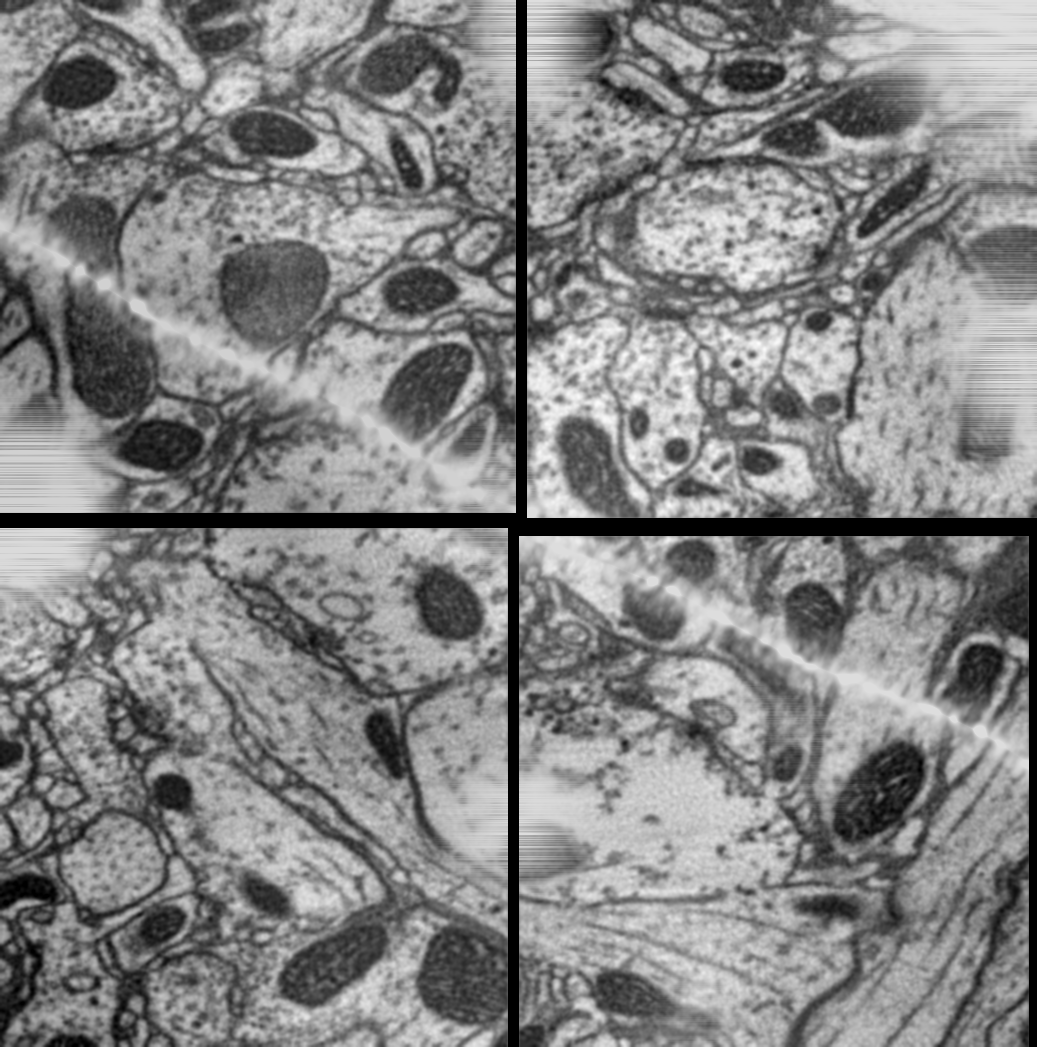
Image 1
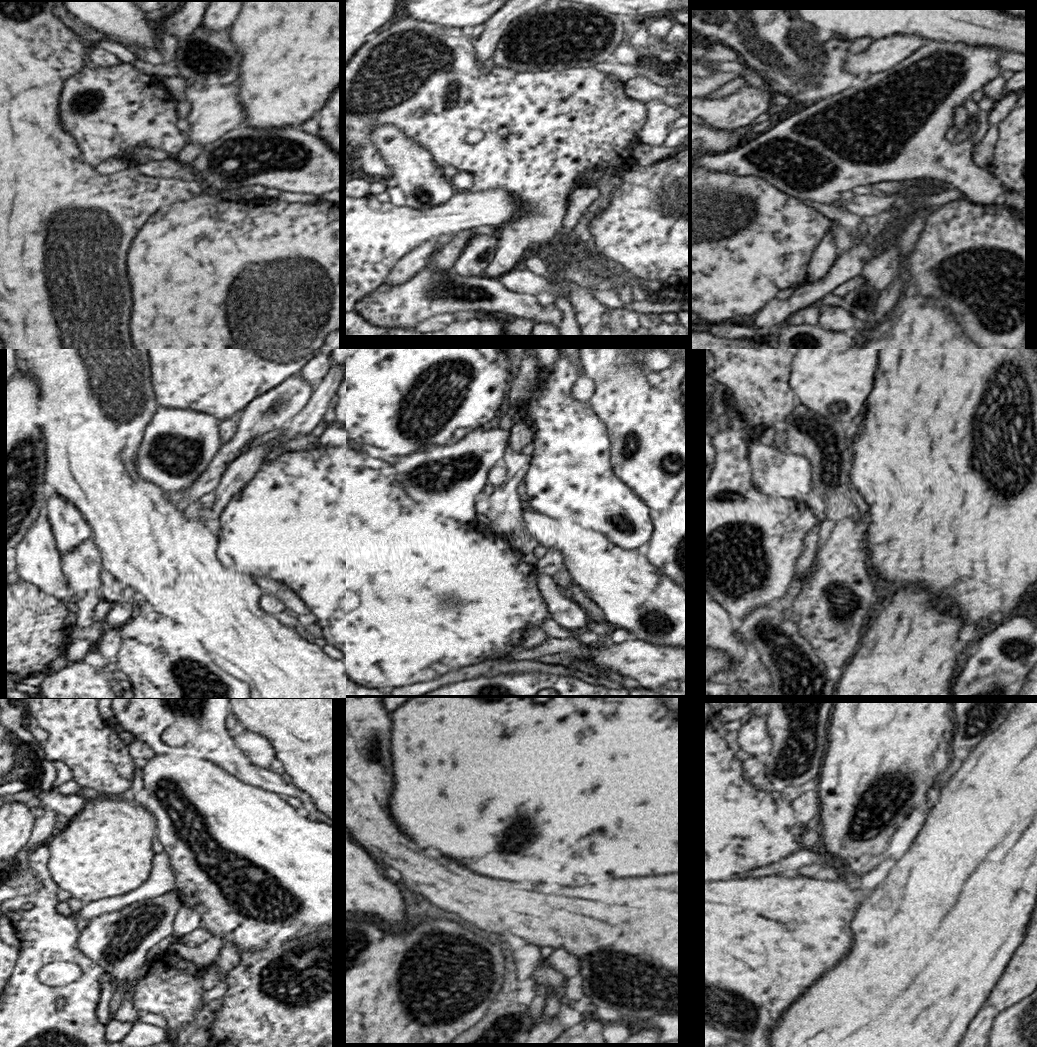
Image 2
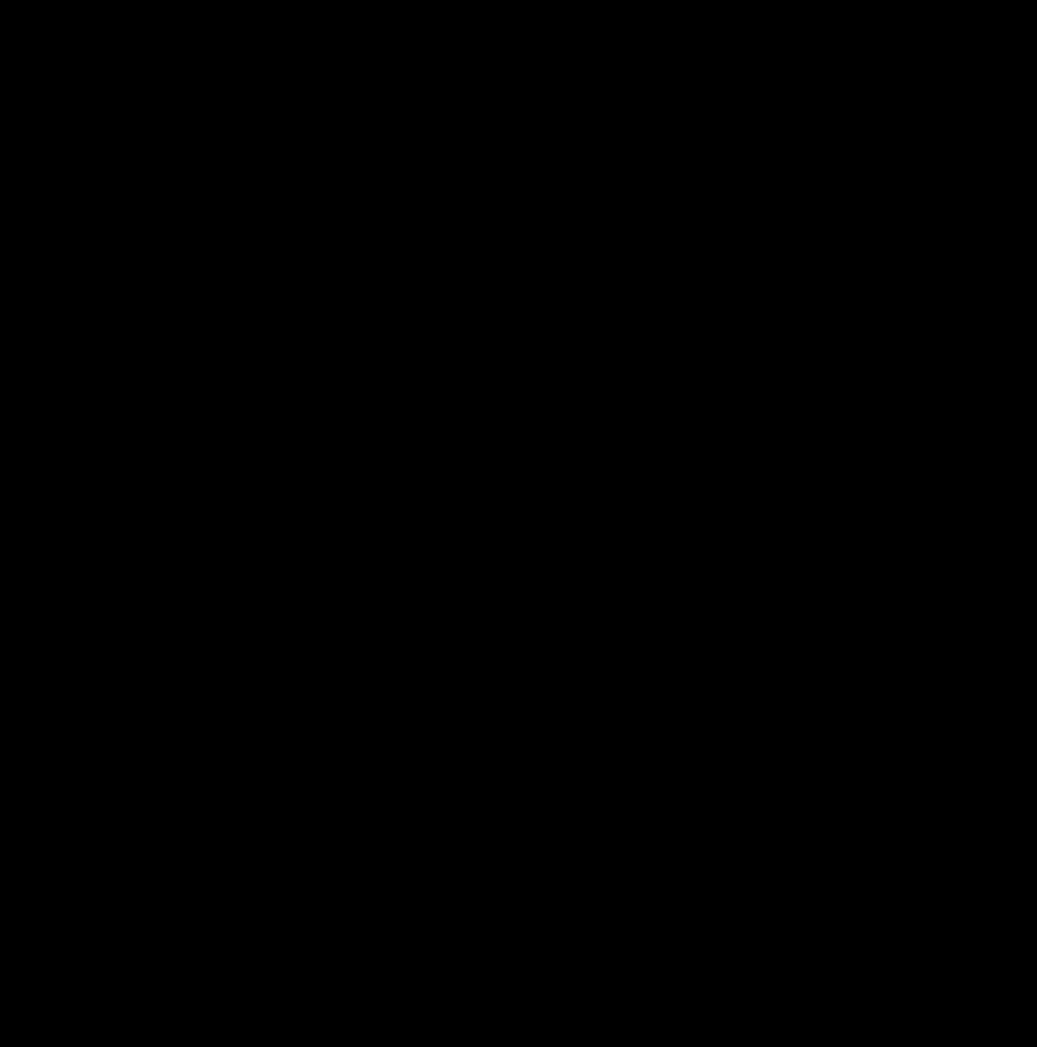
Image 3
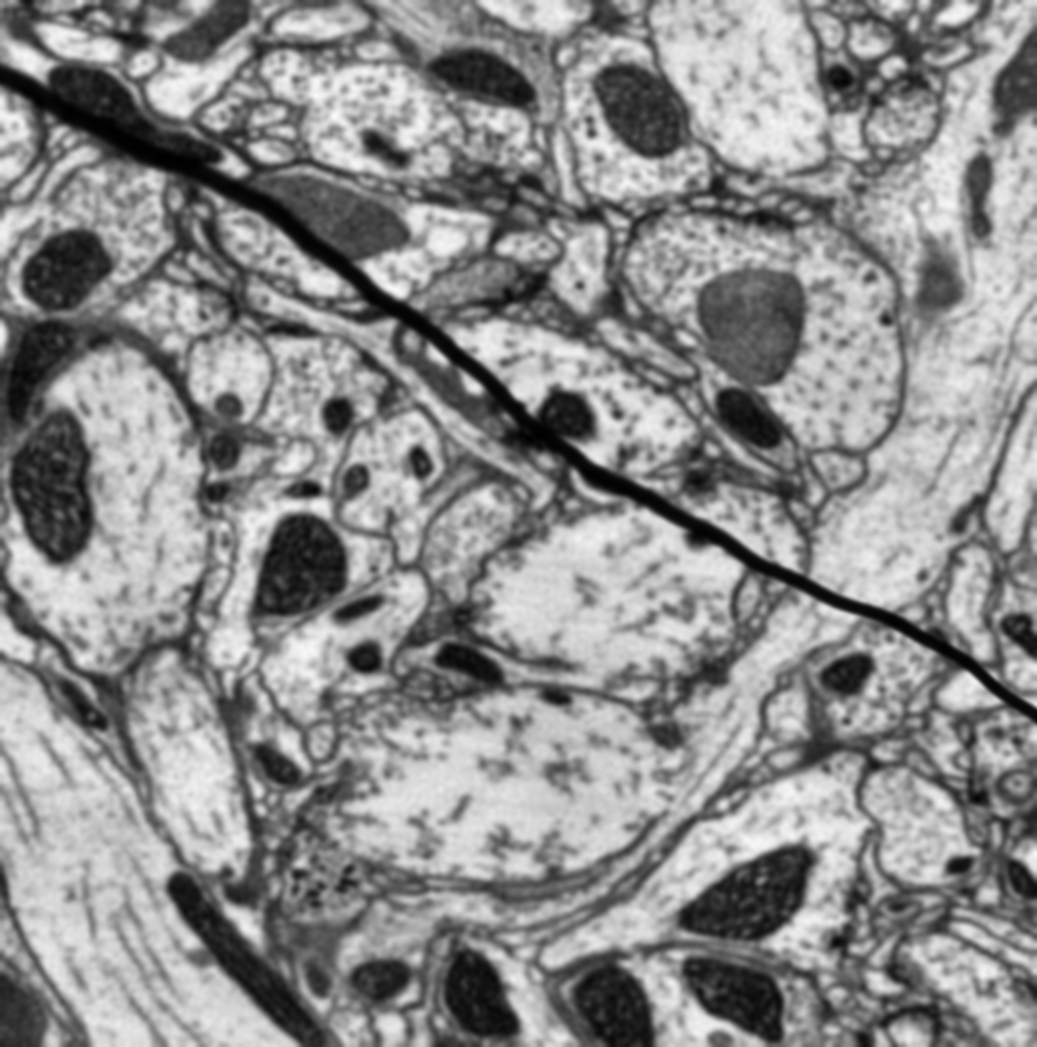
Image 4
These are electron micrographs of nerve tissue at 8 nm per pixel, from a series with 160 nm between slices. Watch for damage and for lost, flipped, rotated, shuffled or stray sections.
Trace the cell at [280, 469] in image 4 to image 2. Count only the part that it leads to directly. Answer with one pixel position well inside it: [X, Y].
[775, 473]

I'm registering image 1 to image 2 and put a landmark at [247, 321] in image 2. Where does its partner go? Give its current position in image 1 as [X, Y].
[242, 304]

